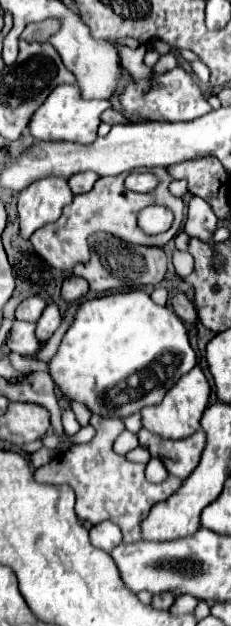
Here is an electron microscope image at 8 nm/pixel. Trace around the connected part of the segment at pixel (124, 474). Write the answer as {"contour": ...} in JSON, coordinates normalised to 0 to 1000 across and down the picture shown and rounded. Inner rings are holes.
{"contour":[[[407,661],[390,677],[416,684],[416,696],[381,709],[320,712],[268,725],[251,725],[225,738],[156,748],[147,764],[199,773],[294,773],[329,786],[329,821],[346,831],[390,831],[398,837],[485,831],[528,843],[537,866],[606,863],[606,834],[641,824],[649,812],[693,802],[727,799],[788,773],[779,764],[727,760],[693,773],[658,773],[632,767],[623,741],[563,738],[545,728],[511,728],[485,719],[506,696],[541,685],[519,668],[450,668]]]}

